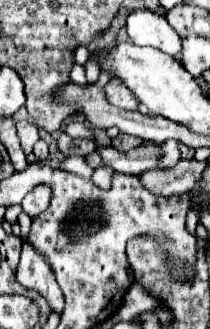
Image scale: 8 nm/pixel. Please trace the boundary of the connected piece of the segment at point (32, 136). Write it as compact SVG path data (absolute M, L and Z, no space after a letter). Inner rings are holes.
M18 121L16 127L18 127L18 137L20 137L20 141L22 141L22 149L24 149L24 153L26 153L26 155L32 153L34 143L40 139L40 135L38 135L38 127L36 127L34 123L30 123L30 121Z

